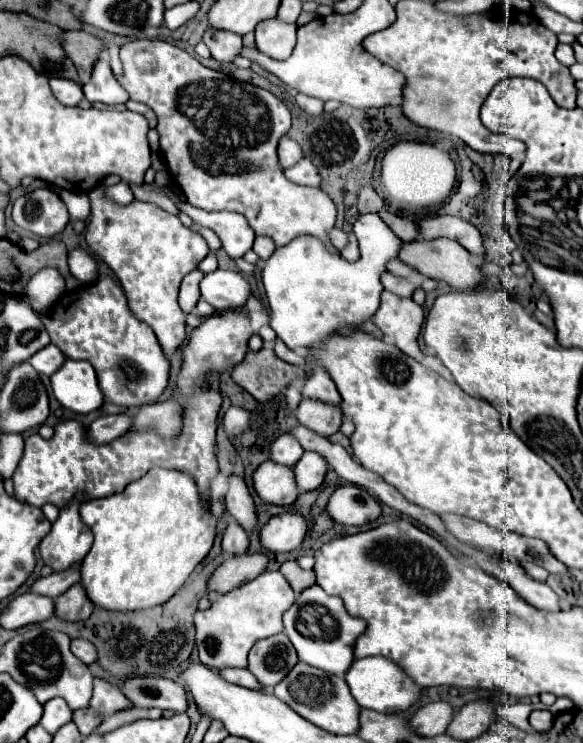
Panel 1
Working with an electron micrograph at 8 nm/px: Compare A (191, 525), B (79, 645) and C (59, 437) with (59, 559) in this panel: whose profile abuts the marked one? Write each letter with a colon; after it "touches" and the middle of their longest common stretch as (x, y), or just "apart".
A: touches (87, 526)
B: apart
C: touches (74, 497)

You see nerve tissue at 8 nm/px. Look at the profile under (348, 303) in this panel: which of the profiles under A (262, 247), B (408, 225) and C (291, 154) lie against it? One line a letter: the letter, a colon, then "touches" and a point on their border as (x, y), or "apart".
A: touches (271, 254)
B: touches (390, 228)
C: apart

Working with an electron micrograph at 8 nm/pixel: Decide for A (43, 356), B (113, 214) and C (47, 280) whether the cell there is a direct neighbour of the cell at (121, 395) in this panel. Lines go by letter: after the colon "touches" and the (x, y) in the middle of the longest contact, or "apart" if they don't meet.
A: touches (59, 349)
B: touches (142, 320)
C: touches (57, 299)

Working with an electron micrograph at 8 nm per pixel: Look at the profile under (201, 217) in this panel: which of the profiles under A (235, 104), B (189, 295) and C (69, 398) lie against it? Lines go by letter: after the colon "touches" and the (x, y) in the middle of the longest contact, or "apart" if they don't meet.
A: touches (225, 211)
B: apart
C: apart

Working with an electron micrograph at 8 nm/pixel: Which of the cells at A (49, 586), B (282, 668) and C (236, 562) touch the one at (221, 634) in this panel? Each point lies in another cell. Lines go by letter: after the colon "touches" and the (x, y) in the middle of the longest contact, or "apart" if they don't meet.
A: apart
B: touches (256, 642)
C: touches (236, 586)

